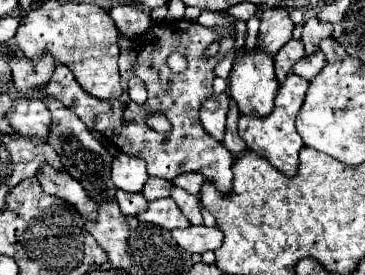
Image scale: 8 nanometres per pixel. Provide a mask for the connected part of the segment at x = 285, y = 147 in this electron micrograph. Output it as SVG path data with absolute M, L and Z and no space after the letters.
M291 73L289 79L285 81L285 85L281 85L281 89L277 93L275 109L271 115L267 115L267 117L241 115L241 119L239 119L239 135L247 143L247 147L253 149L255 153L259 153L261 157L265 157L277 171L281 171L287 177L295 177L297 167L299 167L299 151L303 149L303 139L299 137L299 133L295 129L295 119L303 105L307 87L309 87L309 81Z

